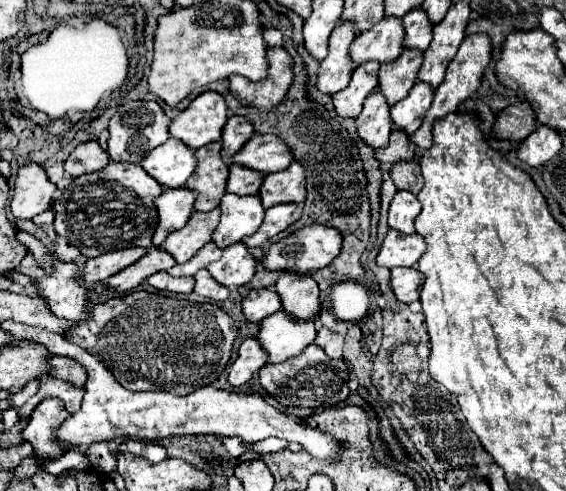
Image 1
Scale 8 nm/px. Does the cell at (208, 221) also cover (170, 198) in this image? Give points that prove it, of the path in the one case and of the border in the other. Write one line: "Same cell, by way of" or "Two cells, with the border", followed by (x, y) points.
Two cells, with the border (160, 247), (171, 233), (187, 225), (191, 215), (196, 210)

